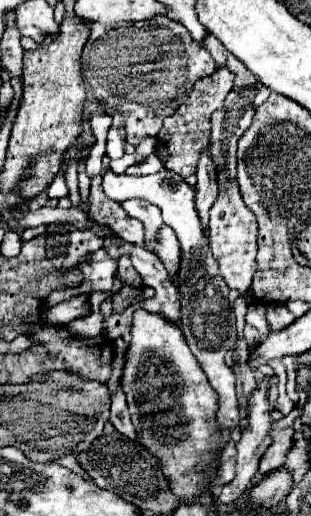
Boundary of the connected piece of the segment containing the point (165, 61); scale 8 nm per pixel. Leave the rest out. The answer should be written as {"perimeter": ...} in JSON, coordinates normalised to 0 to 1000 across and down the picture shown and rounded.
{"perimeter":[[[534,31],[457,47],[354,54],[315,74],[315,47],[289,50],[289,74],[264,101],[264,128],[283,163],[322,202],[354,202],[399,225],[405,271],[437,283],[463,264],[502,264],[521,236],[611,178],[624,155],[675,147],[695,120],[669,97],[611,74],[598,54]]]}

